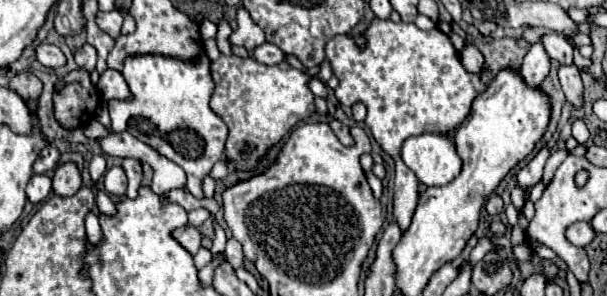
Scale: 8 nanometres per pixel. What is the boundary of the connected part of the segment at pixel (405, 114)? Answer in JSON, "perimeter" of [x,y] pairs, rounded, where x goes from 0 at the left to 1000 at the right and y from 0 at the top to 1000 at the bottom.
{"perimeter":[[[614,64],[611,84],[598,105],[598,132],[601,132],[601,159],[591,159],[578,118],[555,118],[555,125],[549,125],[535,152],[535,179],[539,179],[539,206],[549,226],[549,247],[562,274],[555,307],[552,307],[555,334],[565,355],[582,355],[585,341],[601,348],[605,355],[601,422],[611,436],[614,463],[628,490],[628,503],[651,530],[647,740],[661,767],[661,780],[667,787],[667,774],[677,753],[680,713],[687,699],[690,611],[680,591],[680,578],[674,578],[667,564],[667,551],[661,544],[661,530],[657,530],[657,503],[661,503],[664,476],[671,463],[690,456],[697,443],[717,443],[717,449],[733,456],[736,443],[756,429],[759,409],[773,389],[779,334],[786,321],[792,321],[792,307],[799,307],[802,287],[792,280],[789,253],[779,253],[779,247],[766,240],[766,226],[759,220],[756,179],[743,152],[743,132],[733,111],[727,111],[723,98],[694,105],[680,78],[664,78],[664,71],[661,78],[647,78],[644,64]]]}

